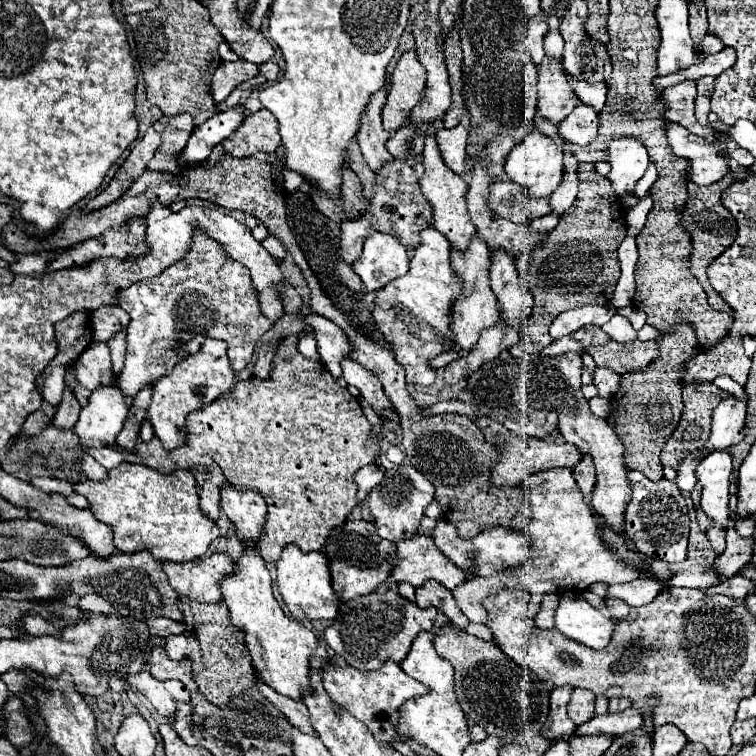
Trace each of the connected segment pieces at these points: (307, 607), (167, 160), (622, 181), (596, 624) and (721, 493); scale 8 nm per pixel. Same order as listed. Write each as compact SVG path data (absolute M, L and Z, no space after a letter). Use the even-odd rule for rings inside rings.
M288 545L282 551L282 557L276 563L276 583L282 593L286 607L290 609L292 617L298 621L310 619L334 619L338 613L338 597L330 583L330 571L324 553L312 551L302 553L296 545Z
M180 113L178 117L162 115L160 121L156 121L154 129L158 133L162 133L162 145L156 149L154 159L148 163L148 169L182 175L186 171L186 167L184 165L176 165L172 159L188 143L188 137L190 137L190 133L194 129L192 117L188 113Z
M630 137L612 139L606 149L606 163L610 165L608 179L614 189L614 197L626 207L626 193L634 193L634 185L648 167L648 153L640 141Z
M562 595L554 629L590 649L604 649L614 633L614 621L596 611L582 595Z
M724 451L710 453L696 467L696 479L702 485L700 507L712 523L728 531L728 487L730 487L730 455Z

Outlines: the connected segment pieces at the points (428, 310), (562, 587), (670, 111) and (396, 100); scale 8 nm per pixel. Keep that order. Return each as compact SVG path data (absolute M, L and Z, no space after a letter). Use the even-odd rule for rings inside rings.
M426 227L420 231L420 245L412 251L408 273L404 277L398 277L396 281L390 281L388 285L384 285L384 289L380 289L376 293L372 317L374 317L380 333L388 341L392 353L394 353L394 359L404 367L406 381L412 385L432 385L434 383L434 369L428 367L428 361L452 347L452 333L448 329L448 307L450 307L450 301L454 299L454 295L460 293L460 289L458 289L460 283L456 283L456 281L458 279L450 267L450 243L448 243L448 239L438 229Z
M548 469L538 473L538 489L528 491L532 503L532 517L528 523L530 533L530 565L526 567L526 577L520 577L520 587L531 594L530 616L534 617L541 605L544 593L564 593L564 591L584 591L592 583L628 583L638 577L638 573L622 563L622 559L612 557L598 535L598 525L594 521L592 509L582 501L582 491L572 479L570 469Z
M684 81L674 87L668 87L662 91L662 103L664 103L664 119L676 121L684 125L690 133L704 137L704 141L714 141L714 131L710 127L704 127L694 117L694 99L696 99L696 83Z
M406 51L394 67L388 97L382 109L382 123L386 131L400 129L412 107L422 99L426 85L426 69L420 65L416 51Z

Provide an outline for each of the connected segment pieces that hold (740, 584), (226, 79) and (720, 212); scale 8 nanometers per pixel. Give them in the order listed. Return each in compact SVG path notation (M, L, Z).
M734 575L732 579L726 579L726 581L722 581L722 583L714 585L714 587L708 587L706 591L708 591L710 595L720 593L720 595L728 595L728 597L732 597L732 599L742 601L748 593L754 591L754 581L750 581L750 579L746 579L746 577L740 577L740 575Z
M238 59L234 63L222 63L212 79L212 97L214 103L220 105L234 87L238 87L242 81L252 79L258 73L258 67L254 63L248 63L244 59Z
M728 173L728 177L722 177L720 181L712 183L712 185L696 185L692 181L688 181L688 201L686 205L680 209L680 215L682 215L682 225L686 229L686 233L690 235L692 239L692 253L690 253L690 271L694 277L698 277L698 281L702 283L706 295L708 295L708 301L714 309L720 309L720 311L726 311L732 315L732 309L728 307L728 303L722 301L722 297L712 289L710 281L708 281L708 275L706 275L706 267L734 241L736 237L736 221L734 217L730 215L728 209L724 209L720 205L720 195L722 191L734 181L734 177Z

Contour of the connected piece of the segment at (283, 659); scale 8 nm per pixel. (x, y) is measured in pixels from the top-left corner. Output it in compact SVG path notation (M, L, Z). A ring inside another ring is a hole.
M248 543L242 557L234 563L234 571L218 581L222 599L230 609L230 621L244 633L252 663L260 677L280 695L290 699L302 699L302 695L312 693L310 687L310 657L318 647L316 635L302 623L292 621L284 615L282 607L272 595L272 579L260 557L258 545Z

